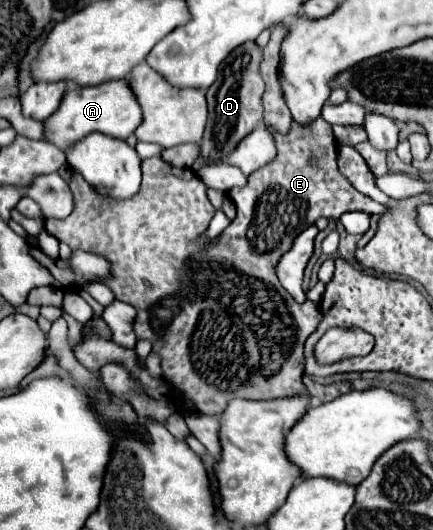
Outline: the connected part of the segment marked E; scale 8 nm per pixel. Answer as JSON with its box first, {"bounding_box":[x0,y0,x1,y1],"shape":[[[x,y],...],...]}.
{"bounding_box":[46,118,388,414],"shape":[[[318,118],[312,124],[312,130],[308,130],[308,126],[296,126],[296,122],[292,124],[292,130],[284,136],[284,134],[276,134],[276,148],[278,148],[278,156],[272,160],[272,164],[262,166],[260,170],[252,172],[248,176],[248,184],[244,188],[232,188],[228,194],[232,198],[232,202],[236,204],[236,218],[230,222],[230,226],[216,238],[204,238],[202,234],[208,230],[208,222],[212,220],[212,208],[210,202],[206,198],[206,184],[200,180],[200,176],[194,170],[188,168],[174,168],[170,164],[166,164],[160,158],[148,158],[142,160],[142,184],[138,194],[134,194],[128,200],[112,200],[112,198],[104,198],[100,196],[84,178],[82,174],[78,174],[76,170],[72,172],[70,178],[70,190],[74,194],[74,202],[76,208],[74,212],[64,218],[64,220],[56,220],[56,218],[48,218],[46,220],[46,230],[56,236],[58,240],[66,242],[72,250],[86,250],[86,252],[94,252],[100,254],[104,258],[108,258],[112,262],[112,270],[114,270],[114,278],[110,278],[106,284],[112,288],[112,292],[116,294],[118,300],[124,300],[126,304],[134,306],[138,312],[138,318],[134,322],[134,332],[138,338],[150,340],[152,342],[152,350],[156,354],[162,356],[162,372],[164,378],[176,388],[176,392],[182,392],[186,396],[190,396],[198,410],[204,414],[222,414],[226,410],[226,404],[232,398],[246,398],[246,400],[272,400],[272,398],[284,398],[284,396],[296,396],[296,394],[304,394],[304,384],[302,384],[302,374],[304,374],[304,342],[308,338],[308,334],[312,334],[312,330],[316,330],[318,322],[320,322],[320,310],[318,306],[310,306],[310,302],[298,304],[290,298],[290,294],[282,288],[282,284],[278,282],[276,276],[276,264],[280,262],[280,258],[290,250],[296,234],[304,232],[308,226],[312,226],[318,218],[328,218],[328,220],[338,220],[342,214],[346,212],[368,212],[368,214],[384,214],[388,208],[384,204],[378,204],[376,200],[364,196],[362,192],[358,192],[338,170],[336,166],[336,142],[334,142],[334,134],[328,122],[324,122],[324,118]]]}

